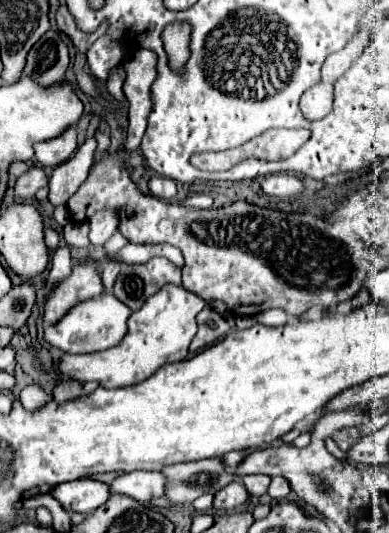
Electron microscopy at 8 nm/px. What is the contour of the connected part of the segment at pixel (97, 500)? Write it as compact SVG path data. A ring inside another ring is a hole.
M80 478L58 484L58 488L50 490L50 494L64 506L66 512L88 514L108 500L110 486L92 478Z

